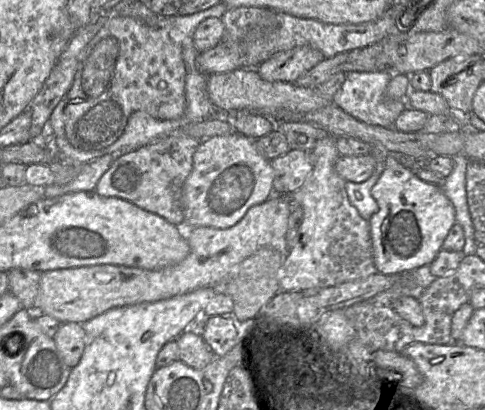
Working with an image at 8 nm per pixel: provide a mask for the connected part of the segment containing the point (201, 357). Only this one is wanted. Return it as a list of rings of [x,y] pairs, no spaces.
[[[183,332],[177,339],[178,358],[194,369],[202,369],[213,359],[214,354],[203,337],[193,332]]]

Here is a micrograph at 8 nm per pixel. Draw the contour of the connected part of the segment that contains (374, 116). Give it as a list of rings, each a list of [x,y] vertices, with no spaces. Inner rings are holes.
[[[391,71],[348,72],[344,83],[333,96],[332,103],[364,123],[391,128],[400,113],[408,107],[406,100],[392,101],[385,98],[385,90],[393,74]]]

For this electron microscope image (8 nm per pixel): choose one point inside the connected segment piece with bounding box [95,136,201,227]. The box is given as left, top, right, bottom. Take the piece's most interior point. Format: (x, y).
(152, 177)

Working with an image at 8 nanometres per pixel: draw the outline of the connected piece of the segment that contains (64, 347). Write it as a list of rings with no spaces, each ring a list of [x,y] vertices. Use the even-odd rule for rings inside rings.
[[[66,322],[53,337],[57,350],[69,368],[75,367],[84,352],[85,331],[81,323]]]

